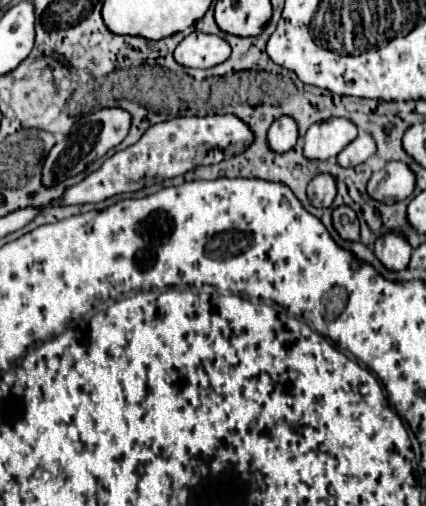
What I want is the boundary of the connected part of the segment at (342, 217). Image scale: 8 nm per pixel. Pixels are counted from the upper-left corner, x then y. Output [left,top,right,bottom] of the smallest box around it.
[332,207,360,241]

